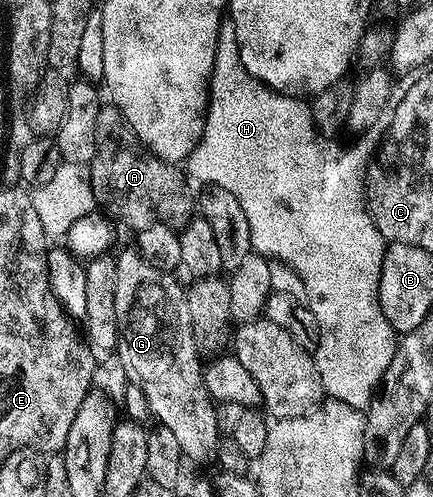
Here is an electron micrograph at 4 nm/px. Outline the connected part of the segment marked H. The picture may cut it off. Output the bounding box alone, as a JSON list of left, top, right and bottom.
[187,32,399,412]

